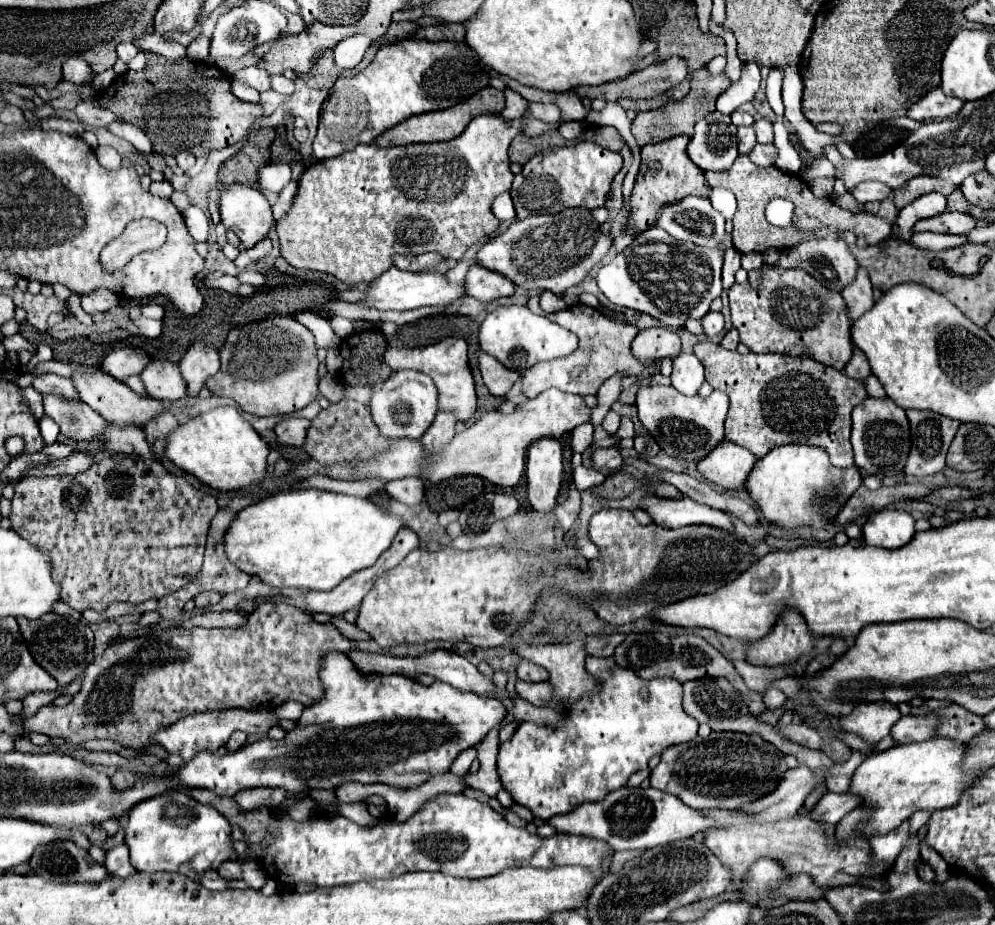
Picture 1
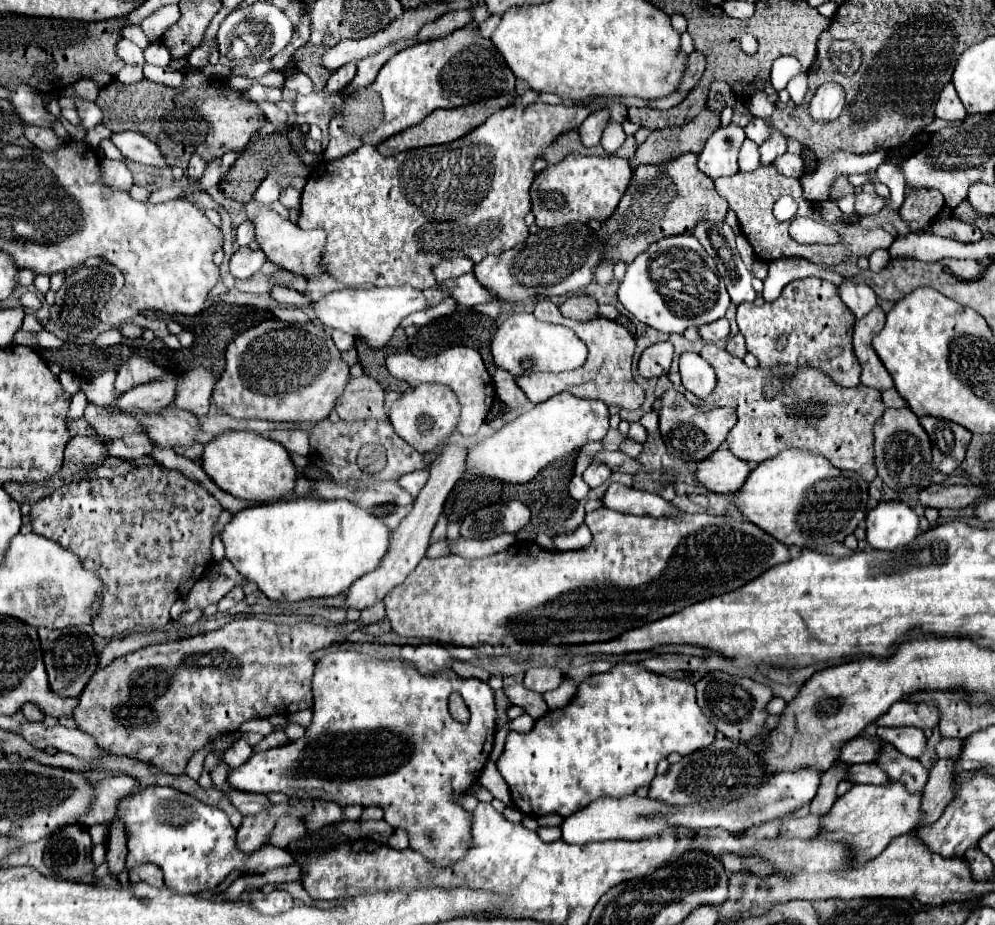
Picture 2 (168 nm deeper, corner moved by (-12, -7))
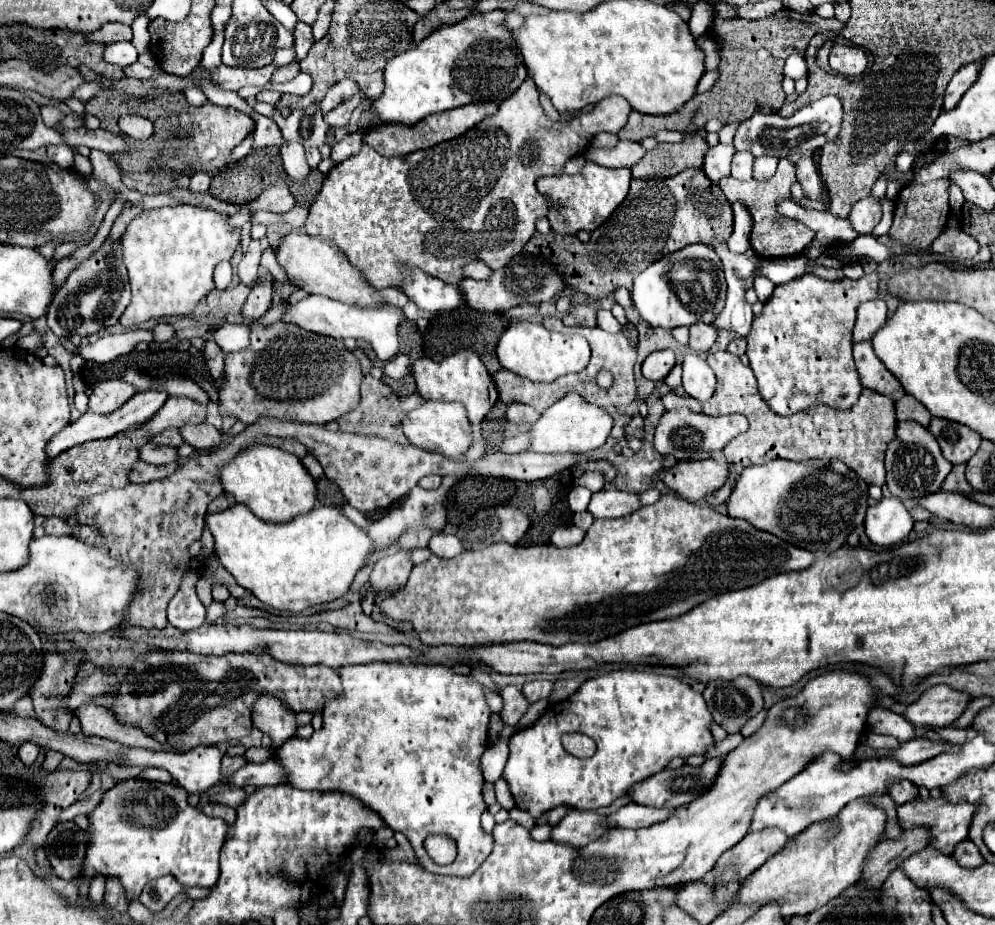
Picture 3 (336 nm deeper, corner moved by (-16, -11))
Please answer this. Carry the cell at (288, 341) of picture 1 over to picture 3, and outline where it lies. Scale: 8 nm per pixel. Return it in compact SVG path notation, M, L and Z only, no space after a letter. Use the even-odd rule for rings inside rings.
M276 321L272 325L250 325L250 345L236 353L226 353L226 383L220 389L220 415L230 415L236 421L254 425L260 417L274 417L280 421L324 425L340 419L352 411L360 401L362 371L358 359L344 347L342 339L318 335L298 325Z

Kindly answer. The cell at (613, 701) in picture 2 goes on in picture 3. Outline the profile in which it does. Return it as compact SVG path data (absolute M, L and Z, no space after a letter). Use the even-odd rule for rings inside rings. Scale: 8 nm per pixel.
M636 669L610 671L606 675L588 679L572 697L562 703L554 703L546 713L530 727L514 733L510 737L510 757L504 767L504 779L510 785L516 807L528 811L534 819L546 811L566 805L572 809L602 809L608 807L622 795L628 795L634 785L646 781L648 777L660 773L666 763L680 755L704 755L714 743L710 733L712 715L702 699L690 685L682 683L670 675L658 675ZM584 733L596 741L596 753L590 759L578 759L562 747L562 735Z

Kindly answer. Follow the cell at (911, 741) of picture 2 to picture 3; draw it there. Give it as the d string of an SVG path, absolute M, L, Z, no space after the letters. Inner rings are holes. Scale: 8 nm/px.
M874 707L872 715L868 715L868 729L878 735L896 737L902 743L918 737L912 723L908 723L902 715L892 713L890 709L882 709L882 707Z

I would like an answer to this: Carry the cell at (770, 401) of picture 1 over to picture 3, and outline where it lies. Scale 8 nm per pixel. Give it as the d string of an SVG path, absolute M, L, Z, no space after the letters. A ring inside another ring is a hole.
M712 351L708 353L706 361L716 373L718 387L716 393L706 403L702 403L702 413L704 415L742 413L750 423L748 433L734 437L724 447L724 457L728 463L750 467L768 463L778 457L790 461L820 459L826 463L832 459L840 459L868 485L884 485L884 473L886 473L884 451L886 443L892 439L896 431L896 411L892 399L888 399L886 395L878 395L876 391L862 389L860 401L846 411L838 411L828 405L826 407L816 405L810 407L808 411L799 411L790 417L780 417L768 409L768 405L758 393L754 371L746 367L740 361L740 357L728 351Z

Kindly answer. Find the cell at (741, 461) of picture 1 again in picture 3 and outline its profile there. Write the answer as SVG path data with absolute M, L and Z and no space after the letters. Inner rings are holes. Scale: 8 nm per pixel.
M710 457L704 461L680 461L674 469L666 469L660 475L662 481L682 499L696 503L726 483L730 465L722 457Z

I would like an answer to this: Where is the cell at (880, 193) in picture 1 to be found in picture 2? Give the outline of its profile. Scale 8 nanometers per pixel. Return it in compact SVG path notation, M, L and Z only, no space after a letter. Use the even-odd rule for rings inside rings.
M858 193L856 195L856 203L854 203L854 209L860 217L866 217L866 215L874 215L878 213L880 209L884 207L884 199L878 197L876 193Z

